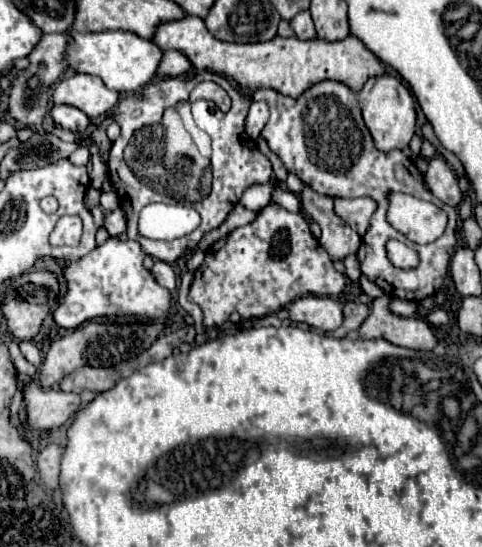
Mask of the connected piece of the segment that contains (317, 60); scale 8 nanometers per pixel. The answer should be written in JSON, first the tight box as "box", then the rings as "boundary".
{"box":[153,17,385,97],"boundary":[[[185,17],[179,21],[169,21],[161,23],[157,27],[157,35],[153,39],[161,49],[179,49],[183,51],[189,61],[193,63],[195,69],[203,71],[213,71],[219,75],[225,75],[233,81],[237,81],[241,87],[271,87],[283,95],[297,97],[311,85],[323,81],[323,79],[335,79],[351,87],[355,93],[361,91],[365,81],[369,77],[377,77],[385,71],[385,65],[369,51],[363,47],[363,43],[349,35],[343,41],[329,43],[325,39],[311,39],[311,41],[301,41],[297,37],[275,37],[267,43],[225,43],[215,39],[207,27],[203,25],[203,19],[199,17]]]}

